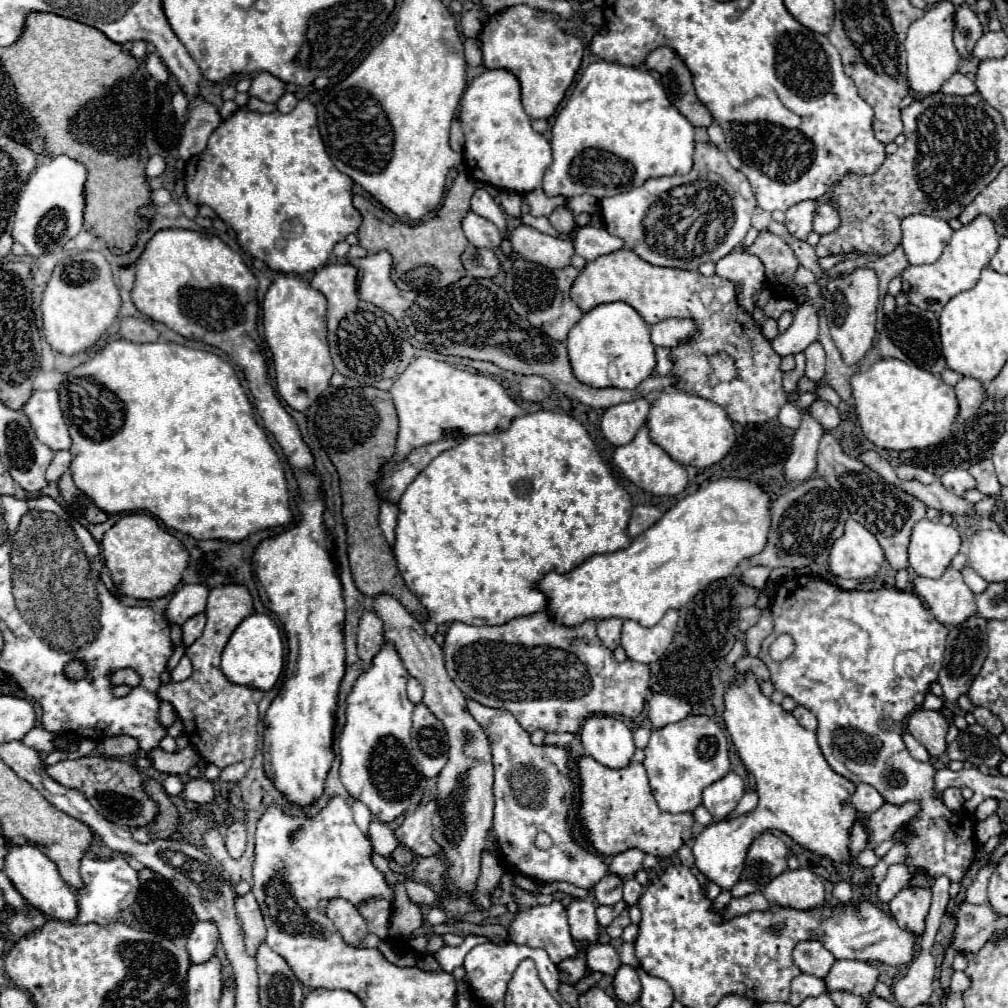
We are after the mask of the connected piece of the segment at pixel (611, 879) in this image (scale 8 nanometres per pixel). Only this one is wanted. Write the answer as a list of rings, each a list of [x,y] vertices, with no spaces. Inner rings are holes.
[[[611,874],[599,880],[599,884],[595,884],[593,896],[599,904],[617,904],[621,900],[621,890],[623,890],[623,880]]]

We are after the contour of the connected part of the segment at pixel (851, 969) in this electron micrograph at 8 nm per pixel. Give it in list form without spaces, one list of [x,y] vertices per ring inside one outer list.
[[[837,960],[825,978],[827,992],[845,990],[857,996],[871,996],[879,982],[879,970],[873,964],[861,960]]]

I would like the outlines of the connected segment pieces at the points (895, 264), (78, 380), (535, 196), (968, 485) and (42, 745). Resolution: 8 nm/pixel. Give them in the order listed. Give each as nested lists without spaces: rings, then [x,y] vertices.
[[[897,246],[891,254],[879,258],[877,262],[871,262],[871,264],[867,266],[867,268],[871,268],[871,270],[877,274],[877,278],[879,278],[879,302],[883,302],[883,298],[885,298],[885,294],[887,294],[887,284],[891,282],[891,278],[899,276],[907,266],[909,266],[907,256],[905,256],[905,252],[903,252],[899,246]]]
[[[111,340],[103,350],[99,350],[91,360],[79,364],[71,372],[67,372],[63,384],[59,386],[59,400],[61,410],[69,426],[69,434],[73,438],[71,444],[71,474],[81,492],[85,492],[103,512],[117,514],[117,512],[131,512],[131,510],[147,510],[153,516],[161,518],[165,526],[175,528],[179,532],[191,534],[197,540],[209,540],[219,538],[227,542],[241,542],[251,532],[285,526],[291,522],[291,510],[289,510],[289,492],[287,492],[287,480],[283,474],[283,466],[279,462],[279,456],[275,454],[273,446],[269,444],[269,438],[265,430],[257,424],[253,406],[229,362],[225,362],[219,354],[205,352],[205,350],[189,348],[175,342],[147,342],[147,344],[135,344],[129,340]]]
[[[541,188],[523,194],[523,202],[529,204],[533,216],[549,216],[557,206],[567,204],[567,198],[563,196],[547,196]]]
[[[961,468],[951,470],[951,472],[945,472],[939,480],[943,482],[943,486],[947,490],[951,490],[951,492],[955,492],[959,496],[963,496],[967,490],[975,488],[975,478],[967,470],[961,470]]]
[[[35,726],[35,728],[23,738],[23,742],[25,742],[29,748],[47,754],[47,752],[53,752],[53,750],[55,750],[55,746],[53,746],[53,738],[55,738],[55,736],[57,736],[57,734],[47,732],[43,726]]]

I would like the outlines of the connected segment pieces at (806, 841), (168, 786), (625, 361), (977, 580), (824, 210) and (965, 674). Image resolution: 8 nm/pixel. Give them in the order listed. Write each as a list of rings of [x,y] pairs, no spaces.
[[[751,674],[727,688],[723,716],[743,764],[757,780],[759,804],[747,814],[705,826],[693,838],[695,866],[707,880],[719,884],[723,890],[731,890],[743,872],[751,840],[767,830],[779,830],[801,848],[831,862],[853,864],[851,832],[857,824],[867,830],[869,816],[849,802],[857,788],[831,770],[817,744],[815,732],[805,730],[791,712],[785,712],[779,704],[763,696],[759,682]]]
[[[167,776],[167,780],[163,782],[163,788],[165,788],[165,792],[169,796],[179,796],[185,786],[183,786],[183,782],[181,782],[179,776]]]
[[[625,302],[601,304],[583,314],[583,318],[571,328],[567,338],[567,350],[575,378],[591,388],[637,388],[645,378],[655,372],[655,346],[649,338],[649,324]]]
[[[965,566],[965,570],[961,572],[963,574],[963,578],[965,578],[965,582],[967,582],[967,586],[975,592],[975,594],[983,594],[985,592],[985,588],[987,588],[987,582],[973,570],[973,568],[969,568],[969,566]]]
[[[821,204],[815,210],[815,220],[813,220],[813,230],[817,234],[829,234],[839,226],[839,214],[831,204]]]
[[[971,616],[967,622],[949,630],[943,668],[939,672],[939,684],[943,688],[943,696],[949,702],[955,702],[961,694],[965,694],[971,688],[975,676],[979,674],[979,670],[987,658],[987,652],[989,652],[989,648],[987,648],[987,620],[983,620],[981,616]]]

